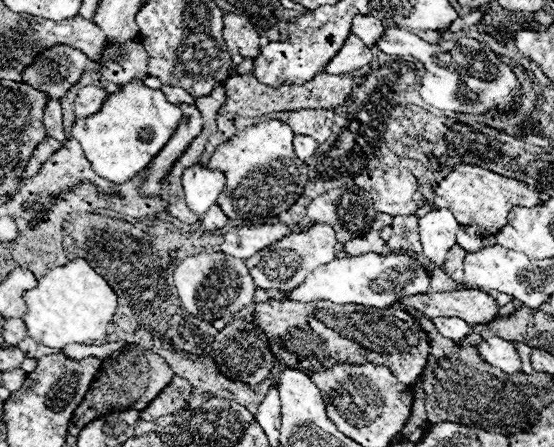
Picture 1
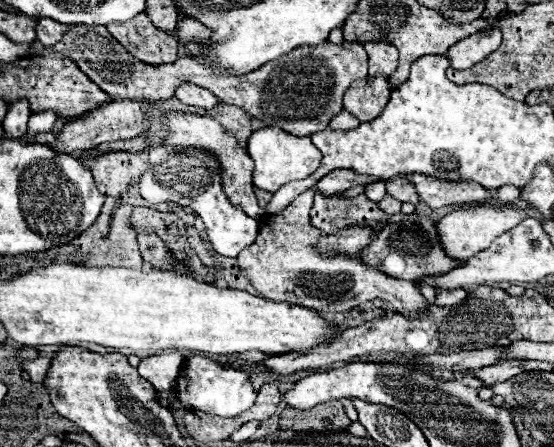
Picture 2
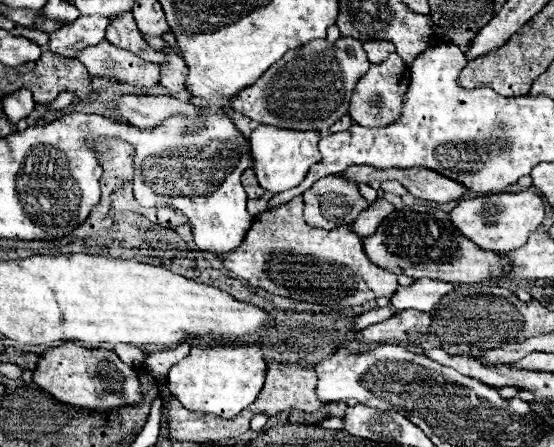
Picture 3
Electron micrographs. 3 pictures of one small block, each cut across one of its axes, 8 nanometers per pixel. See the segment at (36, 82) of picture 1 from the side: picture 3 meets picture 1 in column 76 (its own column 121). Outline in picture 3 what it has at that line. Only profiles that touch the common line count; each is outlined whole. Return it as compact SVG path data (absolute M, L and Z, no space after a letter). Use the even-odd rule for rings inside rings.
M100 42L96 46L86 46L78 60L94 76L112 76L118 82L128 82L142 88L152 88L158 84L160 68L158 64L146 64L138 56L114 48L110 42Z

